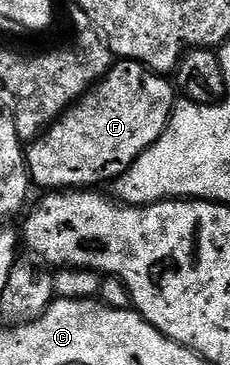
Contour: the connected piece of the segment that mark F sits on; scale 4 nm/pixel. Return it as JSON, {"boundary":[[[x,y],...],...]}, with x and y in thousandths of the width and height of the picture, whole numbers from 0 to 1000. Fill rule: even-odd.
{"boundary":[[[561,164],[500,167],[496,178],[478,184],[478,195],[443,211],[439,225],[409,238],[404,247],[378,252],[361,268],[335,271],[322,288],[304,293],[230,345],[213,348],[196,362],[161,370],[143,381],[148,389],[126,392],[122,408],[109,414],[113,460],[130,468],[130,496],[152,512],[187,510],[187,523],[200,526],[283,526],[296,521],[370,521],[378,515],[426,515],[457,488],[474,493],[504,493],[522,479],[543,477],[548,466],[583,441],[626,419],[643,405],[661,405],[661,395],[678,395],[678,384],[696,384],[696,373],[713,362],[713,351],[739,337],[739,321],[757,315],[757,296],[765,288],[765,236],[735,211],[670,200],[613,170],[570,170]]]}

